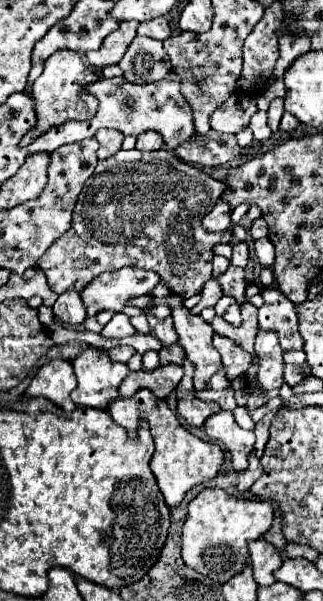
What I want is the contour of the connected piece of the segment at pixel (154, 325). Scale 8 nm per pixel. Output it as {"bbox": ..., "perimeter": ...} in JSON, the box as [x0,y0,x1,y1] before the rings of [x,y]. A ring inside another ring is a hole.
{"bbox":[147,317,177,345],"perimeter":[[[147,317],[149,319],[149,327],[151,327],[151,335],[161,339],[163,345],[173,345],[177,343],[177,333],[175,333],[175,327],[173,327],[173,319],[155,319],[155,317]]]}

